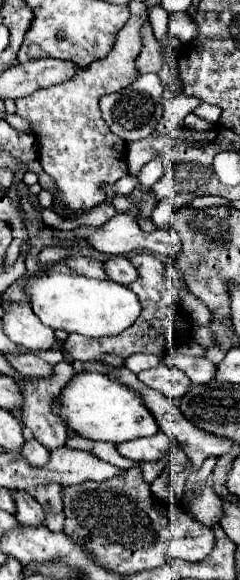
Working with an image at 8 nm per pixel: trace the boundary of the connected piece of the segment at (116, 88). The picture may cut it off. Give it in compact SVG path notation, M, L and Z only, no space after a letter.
M132 16L120 32L116 46L104 60L76 72L76 76L66 82L40 88L30 96L16 100L16 114L32 124L32 134L40 146L38 160L42 168L56 180L58 190L62 192L60 200L72 210L90 210L104 202L106 194L102 186L114 184L128 174L124 140L112 134L104 124L98 100L104 94L120 92L139 76L135 60L142 50L140 26L140 18Z

